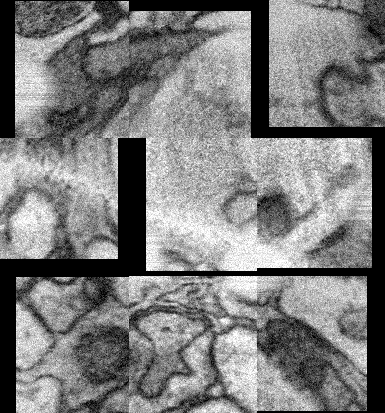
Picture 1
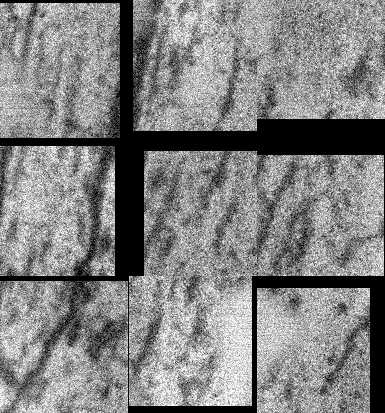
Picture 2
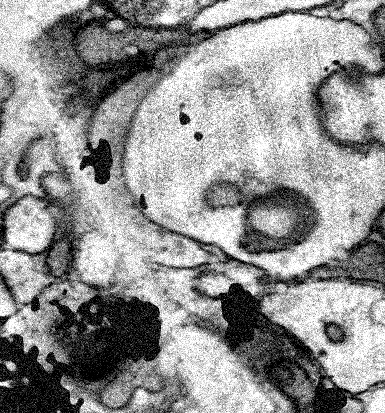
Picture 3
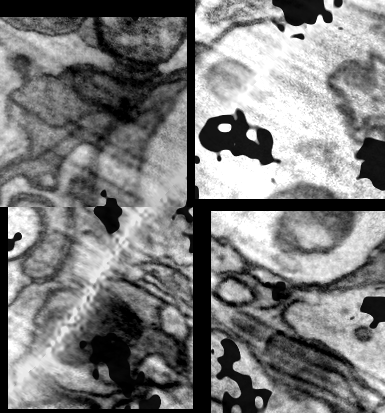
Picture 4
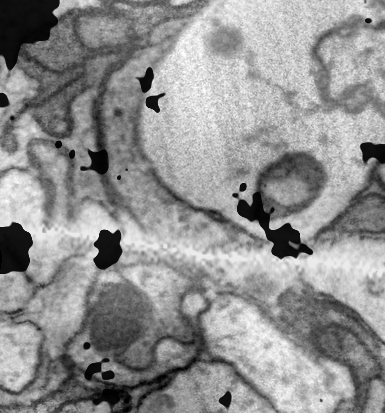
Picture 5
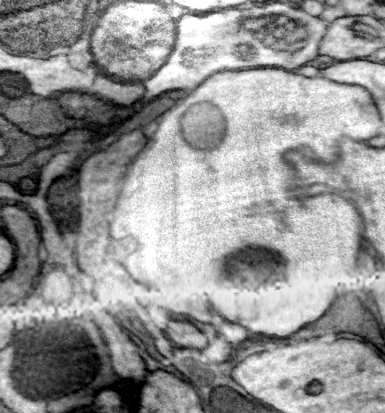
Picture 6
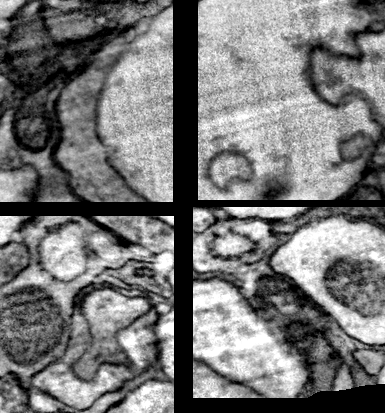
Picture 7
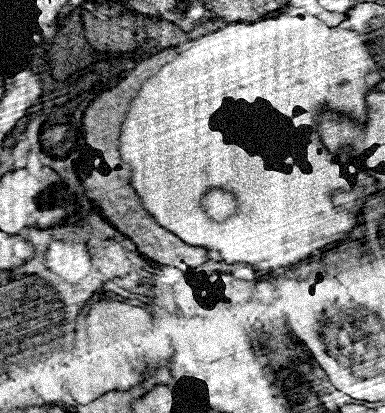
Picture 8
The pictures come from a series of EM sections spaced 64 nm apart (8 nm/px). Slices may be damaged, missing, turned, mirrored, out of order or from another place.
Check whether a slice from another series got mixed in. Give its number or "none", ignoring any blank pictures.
2

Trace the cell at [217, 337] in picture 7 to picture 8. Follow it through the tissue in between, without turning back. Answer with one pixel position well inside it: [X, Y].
[213, 358]

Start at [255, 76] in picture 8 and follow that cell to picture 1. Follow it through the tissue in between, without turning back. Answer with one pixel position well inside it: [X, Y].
[225, 134]

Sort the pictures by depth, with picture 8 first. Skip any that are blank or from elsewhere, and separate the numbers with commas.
8, 7, 1, 3, 5, 4, 6

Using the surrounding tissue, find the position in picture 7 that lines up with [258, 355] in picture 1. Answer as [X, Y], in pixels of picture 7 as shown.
[241, 314]

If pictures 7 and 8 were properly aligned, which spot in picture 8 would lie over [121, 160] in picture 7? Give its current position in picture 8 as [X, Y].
[140, 182]

